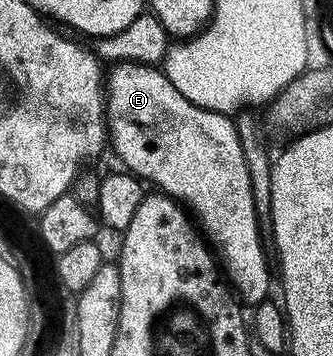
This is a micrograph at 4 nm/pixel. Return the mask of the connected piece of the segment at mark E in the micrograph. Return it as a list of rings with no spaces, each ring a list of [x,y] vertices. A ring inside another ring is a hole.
[[[122,61],[110,69],[106,73],[106,124],[111,148],[116,148],[124,164],[121,166],[149,186],[156,185],[152,187],[163,191],[195,218],[235,296],[245,306],[255,307],[269,300],[268,288],[274,273],[268,270],[260,238],[262,221],[256,213],[233,118],[190,102],[174,87],[163,68],[155,64]]]

